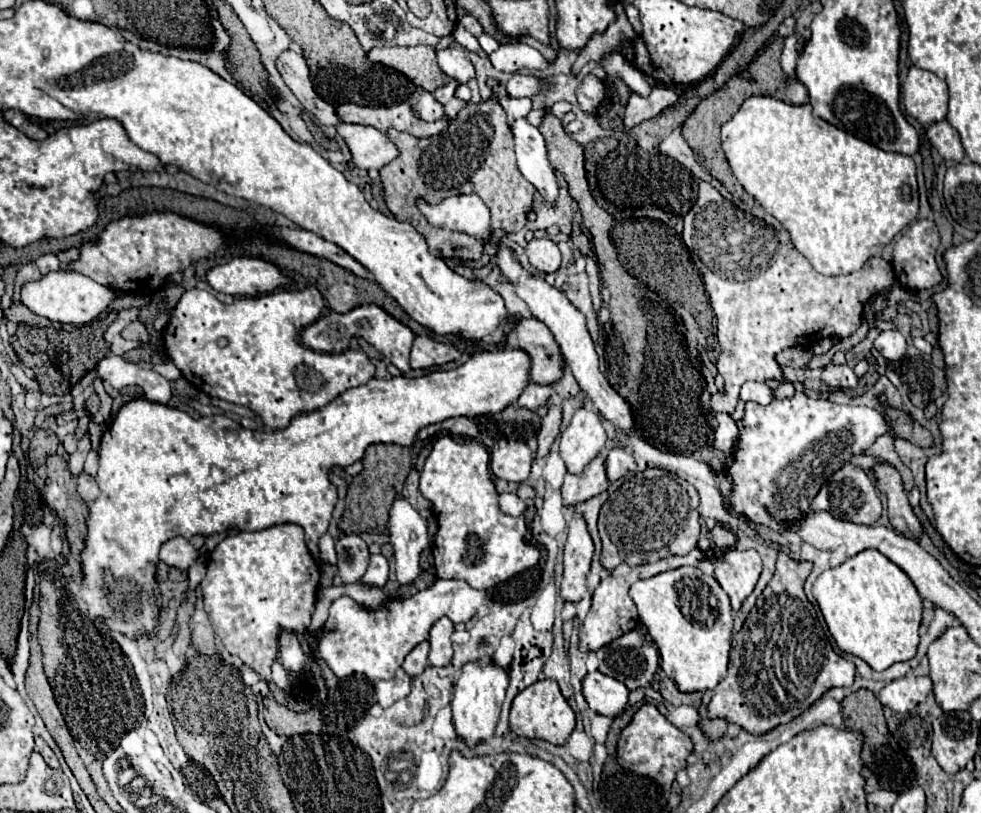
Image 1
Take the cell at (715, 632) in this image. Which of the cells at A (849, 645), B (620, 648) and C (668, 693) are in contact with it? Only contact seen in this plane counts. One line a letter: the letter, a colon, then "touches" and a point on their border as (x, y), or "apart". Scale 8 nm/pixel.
A: apart
B: touches (658, 651)
C: touches (678, 687)

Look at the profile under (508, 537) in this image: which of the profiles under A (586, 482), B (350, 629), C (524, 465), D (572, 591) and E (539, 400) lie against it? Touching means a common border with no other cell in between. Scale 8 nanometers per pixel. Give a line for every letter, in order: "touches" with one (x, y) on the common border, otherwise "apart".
A: apart
B: touches (465, 582)
C: touches (489, 465)
D: apart
E: apart

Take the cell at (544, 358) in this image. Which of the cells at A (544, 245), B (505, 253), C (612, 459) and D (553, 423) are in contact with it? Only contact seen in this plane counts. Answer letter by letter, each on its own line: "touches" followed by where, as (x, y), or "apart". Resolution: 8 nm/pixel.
A: apart
B: touches (552, 336)
C: apart
D: apart

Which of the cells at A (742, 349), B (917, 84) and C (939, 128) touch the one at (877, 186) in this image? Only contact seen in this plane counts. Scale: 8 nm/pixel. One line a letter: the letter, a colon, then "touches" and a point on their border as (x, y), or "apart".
A: touches (812, 265)
B: apart
C: apart

